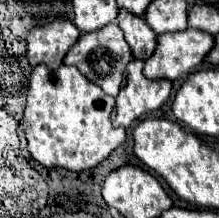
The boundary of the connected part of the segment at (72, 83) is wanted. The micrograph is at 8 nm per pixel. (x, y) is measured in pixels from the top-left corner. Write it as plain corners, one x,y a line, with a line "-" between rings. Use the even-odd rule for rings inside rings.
43,64
35,66
23,114
29,154
45,168
95,168
125,142
125,128
113,128
111,124
113,108
115,98
89,82
77,68
65,64
57,70

